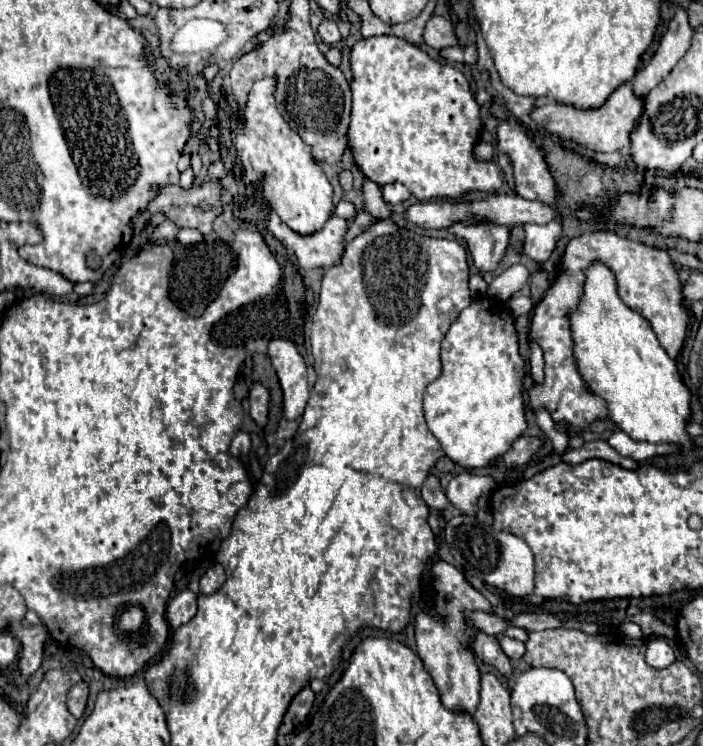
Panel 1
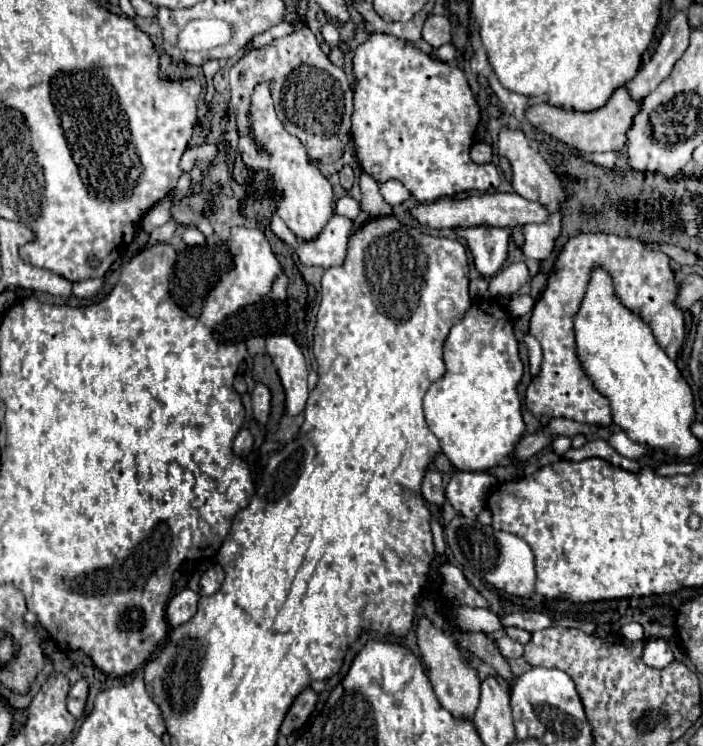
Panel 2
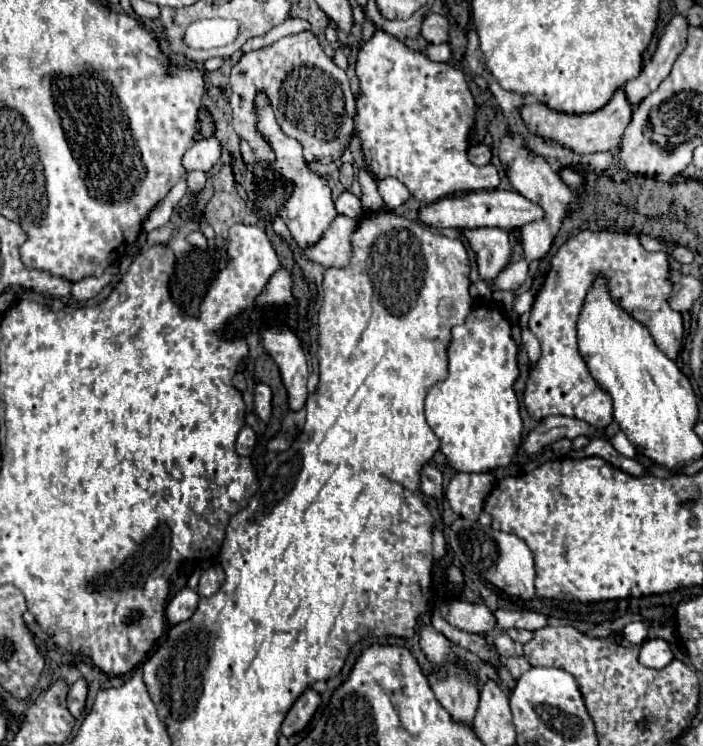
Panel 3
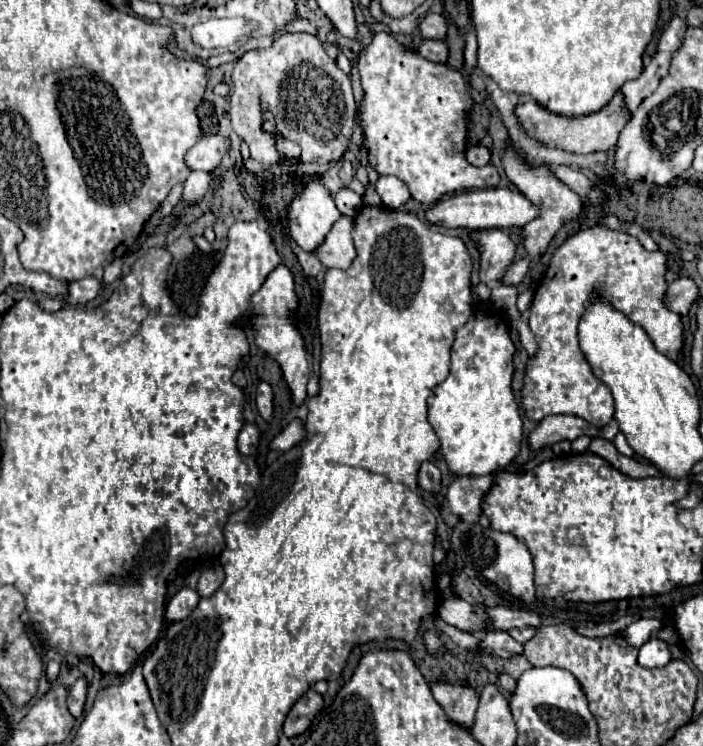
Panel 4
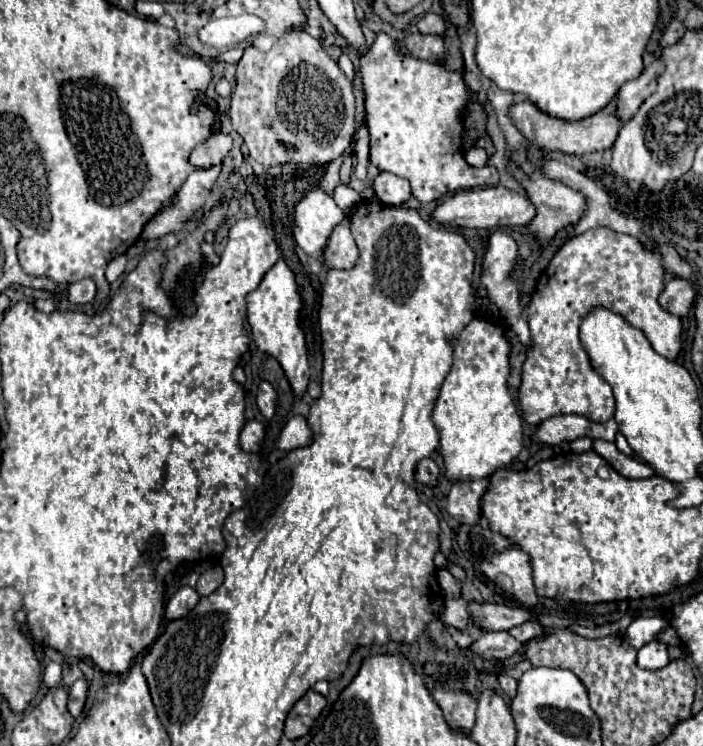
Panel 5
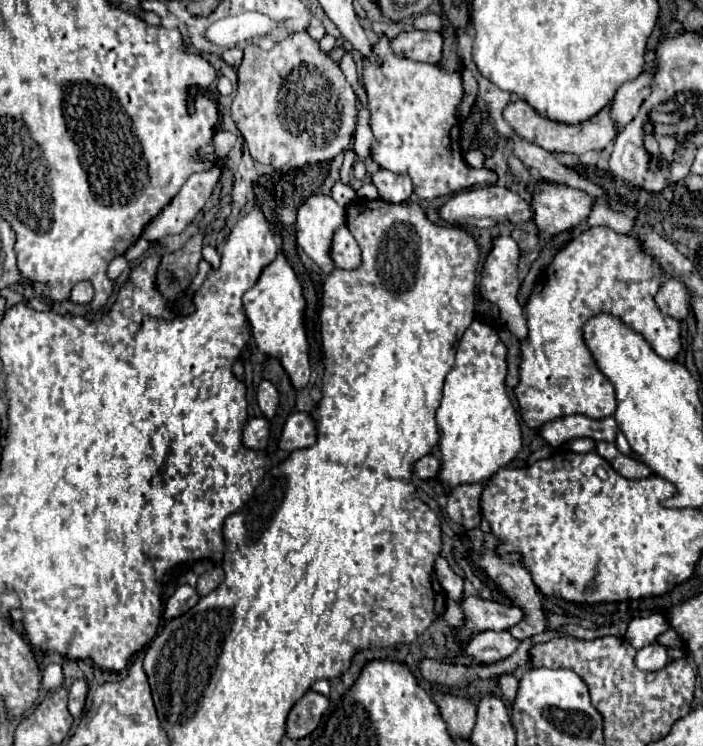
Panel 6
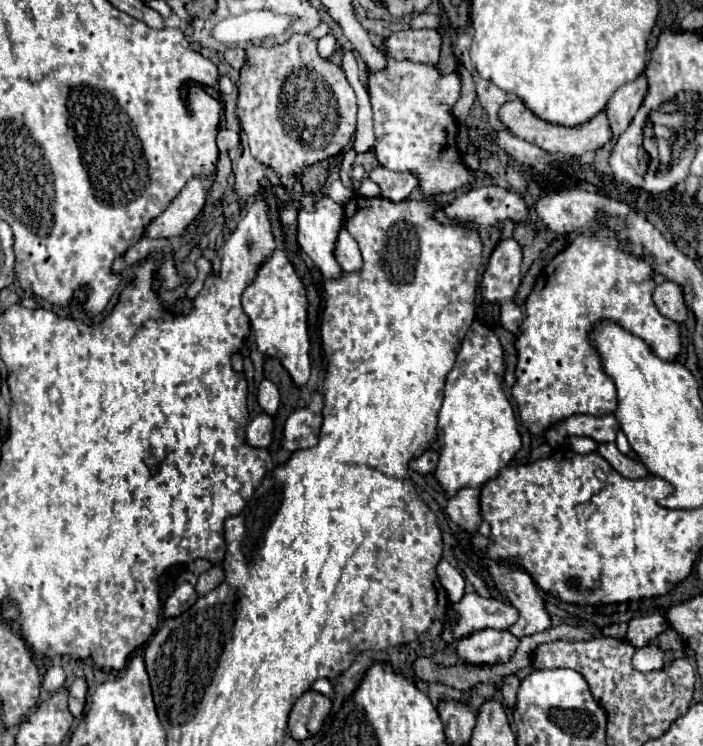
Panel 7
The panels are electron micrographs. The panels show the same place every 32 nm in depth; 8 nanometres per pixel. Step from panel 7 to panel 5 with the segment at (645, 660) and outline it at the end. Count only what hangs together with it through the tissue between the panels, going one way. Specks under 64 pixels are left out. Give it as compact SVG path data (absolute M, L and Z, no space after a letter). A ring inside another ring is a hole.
M658 640L646 644L638 650L636 664L644 670L658 670L658 668L664 668L668 662L670 662L670 658L668 658L666 644L662 644Z

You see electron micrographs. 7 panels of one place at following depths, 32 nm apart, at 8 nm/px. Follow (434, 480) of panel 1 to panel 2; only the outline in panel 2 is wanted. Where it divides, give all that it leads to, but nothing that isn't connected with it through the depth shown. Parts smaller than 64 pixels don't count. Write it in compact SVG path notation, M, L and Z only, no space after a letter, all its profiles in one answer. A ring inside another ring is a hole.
M428 468L424 472L424 478L422 478L422 496L432 502L432 504L438 504L442 506L446 496L444 496L444 488L442 488L442 474L434 468Z

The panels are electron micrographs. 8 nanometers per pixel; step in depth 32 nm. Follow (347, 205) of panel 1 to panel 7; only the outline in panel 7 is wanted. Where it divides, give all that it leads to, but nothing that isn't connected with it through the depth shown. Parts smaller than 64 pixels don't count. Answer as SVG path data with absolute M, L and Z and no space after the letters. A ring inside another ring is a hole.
M336 178L336 180L330 182L326 196L330 196L330 198L332 198L334 202L338 202L340 206L344 206L344 200L350 200L350 198L354 196L354 192L348 190L348 188L340 182L340 178Z

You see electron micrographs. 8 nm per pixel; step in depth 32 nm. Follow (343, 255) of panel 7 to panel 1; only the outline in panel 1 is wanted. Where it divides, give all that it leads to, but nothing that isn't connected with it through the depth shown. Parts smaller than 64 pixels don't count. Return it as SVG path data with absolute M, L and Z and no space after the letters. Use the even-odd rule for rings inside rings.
M270 212L268 218L268 230L288 248L296 254L298 264L304 270L310 268L330 268L340 264L344 254L344 236L348 232L348 220L332 216L326 226L312 234L312 236L300 236L292 232L276 212Z

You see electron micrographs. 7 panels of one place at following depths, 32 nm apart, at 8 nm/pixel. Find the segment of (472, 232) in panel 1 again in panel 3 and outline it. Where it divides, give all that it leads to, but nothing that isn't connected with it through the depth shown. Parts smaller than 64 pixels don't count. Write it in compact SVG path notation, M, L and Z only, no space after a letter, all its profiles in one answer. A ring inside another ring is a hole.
M476 228L466 230L466 238L478 256L478 272L486 284L506 268L512 256L512 246L506 230L500 228Z

